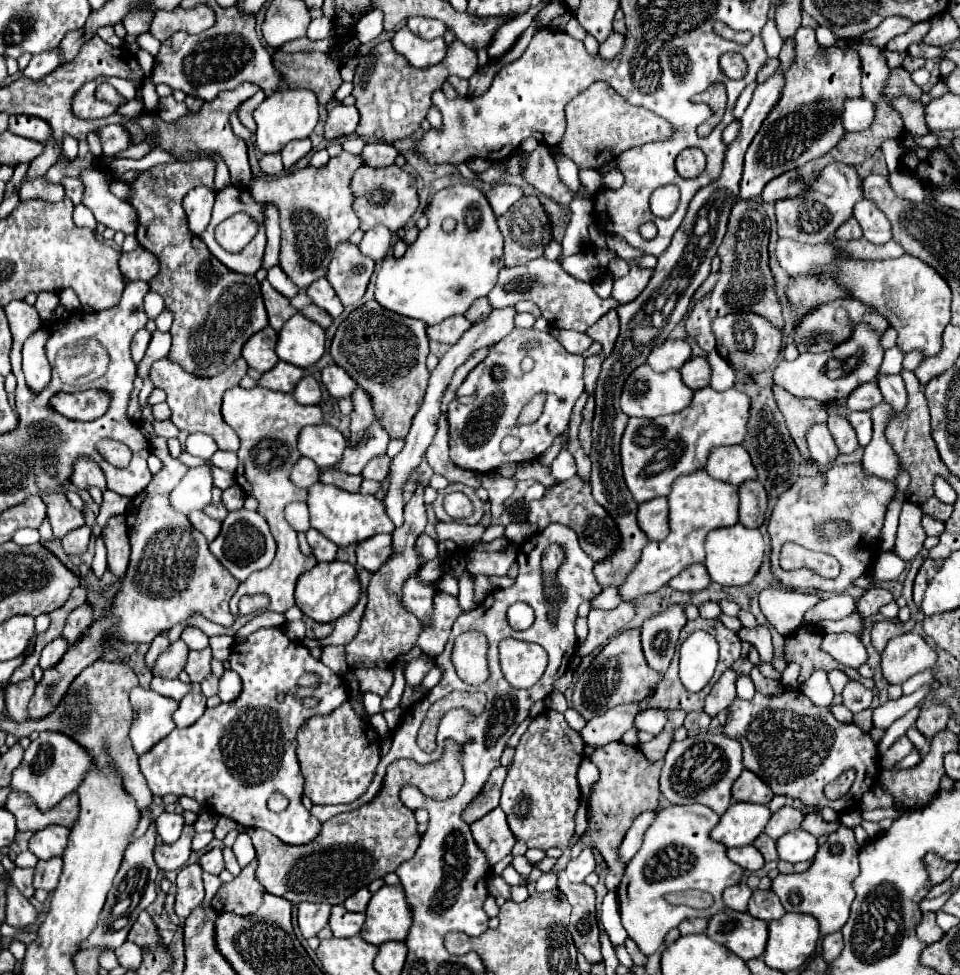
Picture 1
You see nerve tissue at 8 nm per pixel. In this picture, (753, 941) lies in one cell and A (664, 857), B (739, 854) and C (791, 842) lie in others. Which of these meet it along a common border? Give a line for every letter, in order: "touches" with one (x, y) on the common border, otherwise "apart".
A: touches (715, 913)
B: apart
C: apart

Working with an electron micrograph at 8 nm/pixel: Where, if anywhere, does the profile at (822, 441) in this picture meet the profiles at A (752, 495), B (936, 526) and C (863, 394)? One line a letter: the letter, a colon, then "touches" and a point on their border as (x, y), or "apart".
A: apart
B: apart
C: apart

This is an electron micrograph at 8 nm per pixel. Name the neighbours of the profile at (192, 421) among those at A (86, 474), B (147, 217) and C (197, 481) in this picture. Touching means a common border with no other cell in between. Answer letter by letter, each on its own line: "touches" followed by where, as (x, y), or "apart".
A: apart
B: touches (201, 375)
C: apart

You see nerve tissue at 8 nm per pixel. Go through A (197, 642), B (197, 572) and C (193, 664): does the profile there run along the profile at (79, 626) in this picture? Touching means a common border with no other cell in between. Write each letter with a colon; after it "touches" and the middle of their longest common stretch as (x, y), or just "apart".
A: apart
B: touches (81, 635)
C: apart

